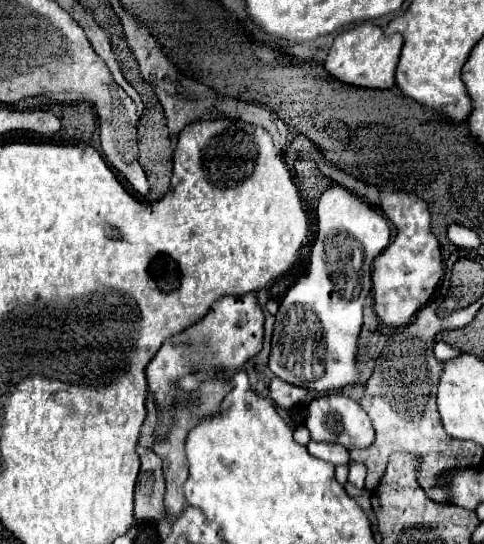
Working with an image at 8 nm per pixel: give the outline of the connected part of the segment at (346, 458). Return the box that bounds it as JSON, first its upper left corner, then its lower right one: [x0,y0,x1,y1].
[306,440,350,466]

